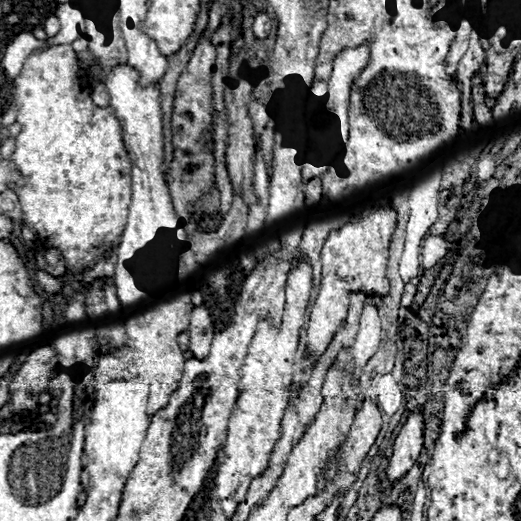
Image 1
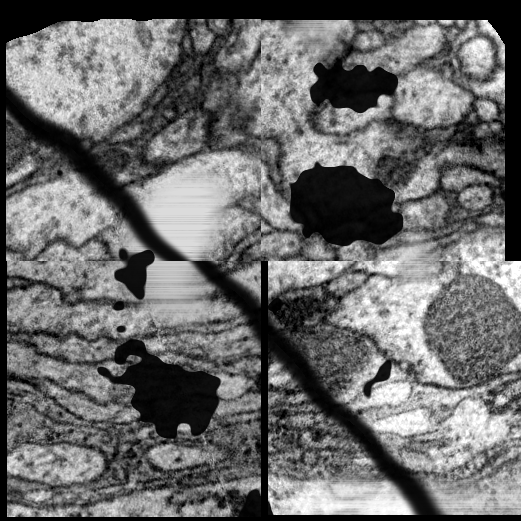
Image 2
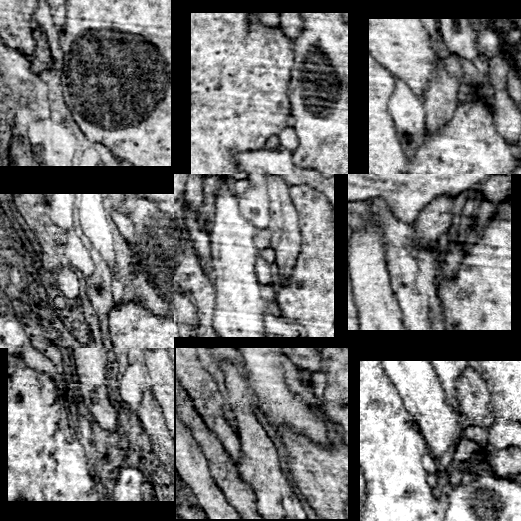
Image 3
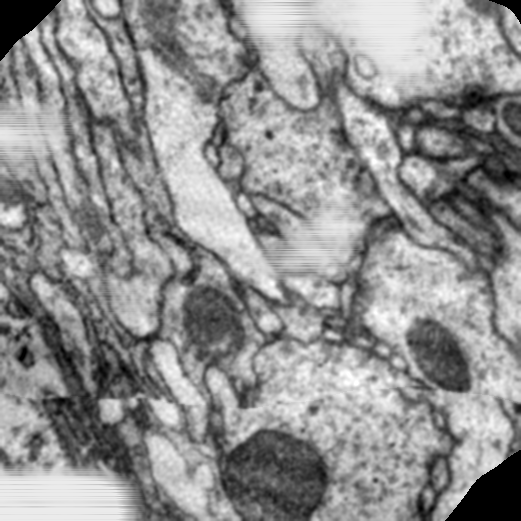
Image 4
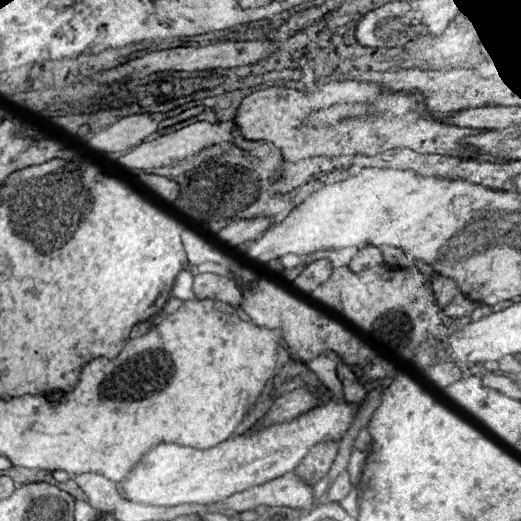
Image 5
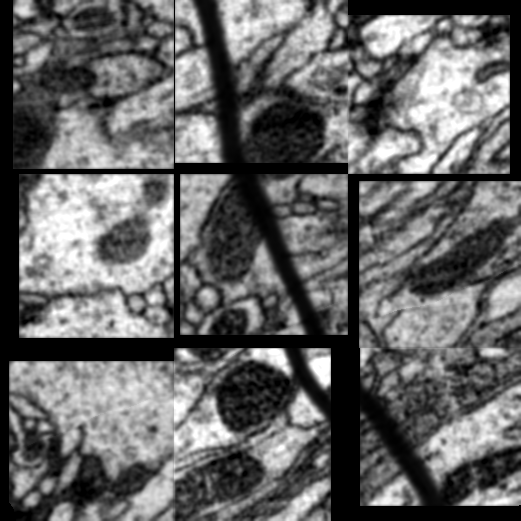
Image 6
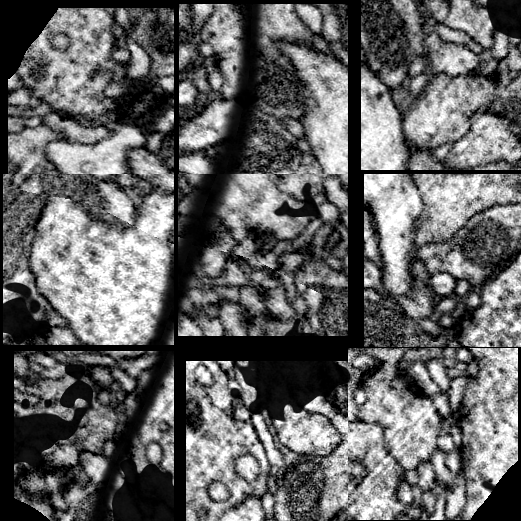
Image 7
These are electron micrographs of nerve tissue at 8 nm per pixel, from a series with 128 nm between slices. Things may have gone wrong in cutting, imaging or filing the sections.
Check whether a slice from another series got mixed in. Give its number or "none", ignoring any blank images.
7

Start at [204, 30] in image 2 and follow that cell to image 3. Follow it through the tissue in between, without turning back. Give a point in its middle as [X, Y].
[498, 188]

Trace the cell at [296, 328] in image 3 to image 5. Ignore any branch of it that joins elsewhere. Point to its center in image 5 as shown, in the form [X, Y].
[371, 256]

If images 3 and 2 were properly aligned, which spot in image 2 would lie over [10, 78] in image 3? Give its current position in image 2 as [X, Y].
[502, 436]

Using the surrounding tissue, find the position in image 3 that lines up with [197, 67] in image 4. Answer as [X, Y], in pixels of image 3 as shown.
[365, 462]

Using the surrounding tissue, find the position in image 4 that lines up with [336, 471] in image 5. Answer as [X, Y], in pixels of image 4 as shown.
[466, 130]

